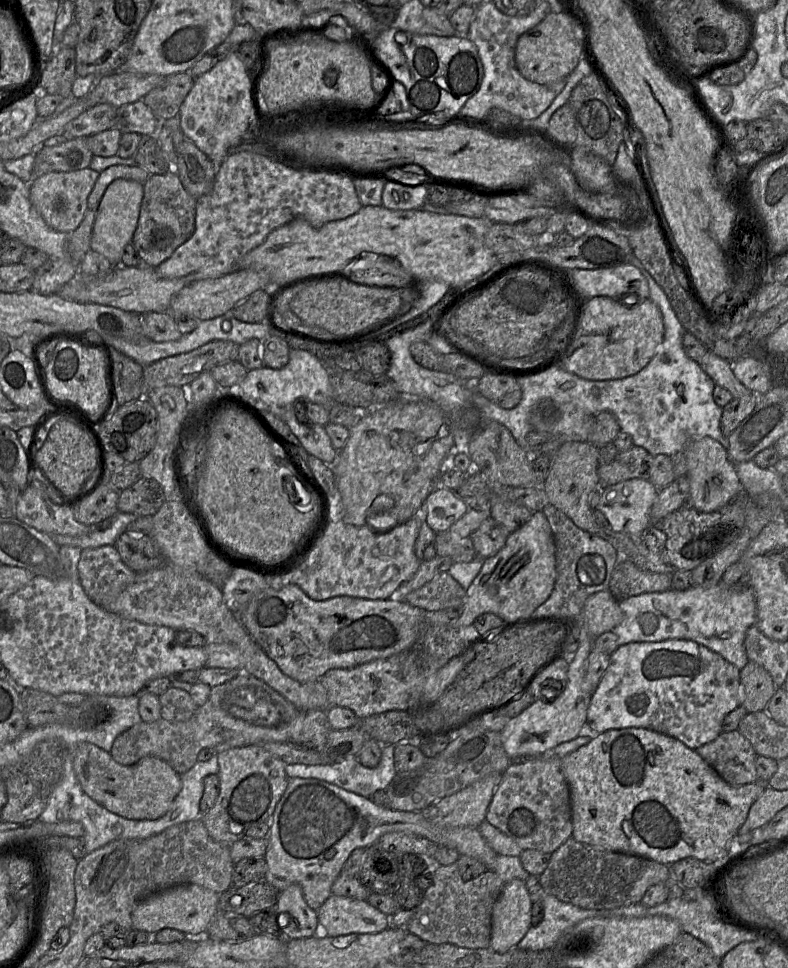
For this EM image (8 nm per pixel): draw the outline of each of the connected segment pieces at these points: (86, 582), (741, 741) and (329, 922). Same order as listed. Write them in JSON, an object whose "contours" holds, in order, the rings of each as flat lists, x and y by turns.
{"contours":[[[114,545,82,549,78,562,78,573,80,583,88,598,107,611,109,611,109,605,136,577,136,572,124,564]],[[738,730,722,732,715,740,697,750,697,753,733,787,756,782,755,760,757,754]],[[331,894,317,910,318,922,330,937,378,933,390,927,390,919,367,900]]]}

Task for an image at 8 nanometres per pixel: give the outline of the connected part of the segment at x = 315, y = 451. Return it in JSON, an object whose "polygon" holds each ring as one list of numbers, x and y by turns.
{"polygon":[[291,404,290,409,285,409,282,420,289,426,307,454,318,458,324,463,333,461,336,450,325,431,325,426,312,422,299,422,295,417,293,404]]}

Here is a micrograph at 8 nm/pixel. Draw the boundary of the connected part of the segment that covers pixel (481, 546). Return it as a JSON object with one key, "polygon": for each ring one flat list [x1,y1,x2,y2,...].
{"polygon":[[488,517,472,533,470,539,473,541,477,556,487,559,495,556,504,547,508,535,505,527]]}

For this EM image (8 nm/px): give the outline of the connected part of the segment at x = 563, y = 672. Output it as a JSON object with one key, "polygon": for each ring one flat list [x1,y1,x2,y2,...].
{"polygon":[[557,657,533,677,526,689,536,700,551,702,565,689,568,668,569,662,565,658]]}

